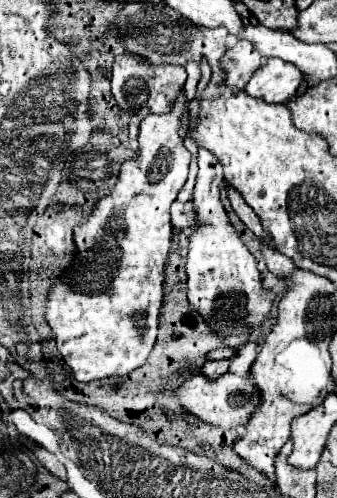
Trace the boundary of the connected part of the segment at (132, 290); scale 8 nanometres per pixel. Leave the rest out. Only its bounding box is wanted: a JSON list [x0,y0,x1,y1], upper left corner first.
[46,92,190,382]

